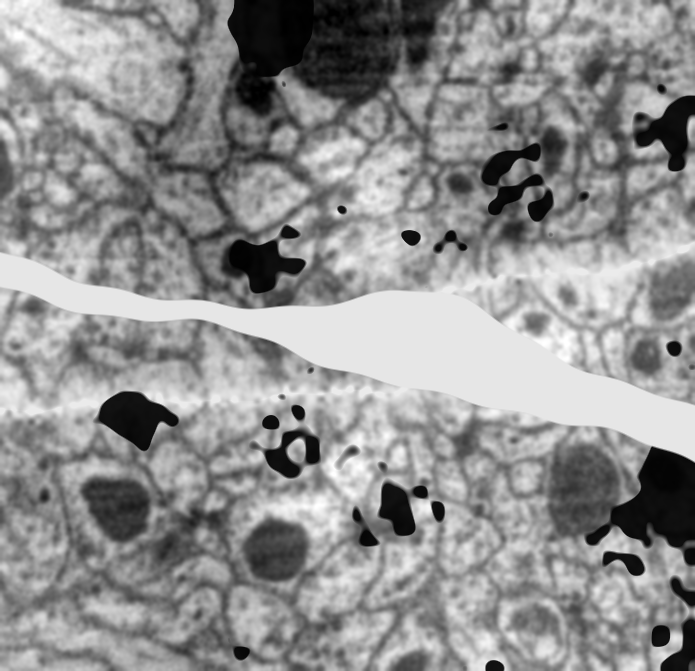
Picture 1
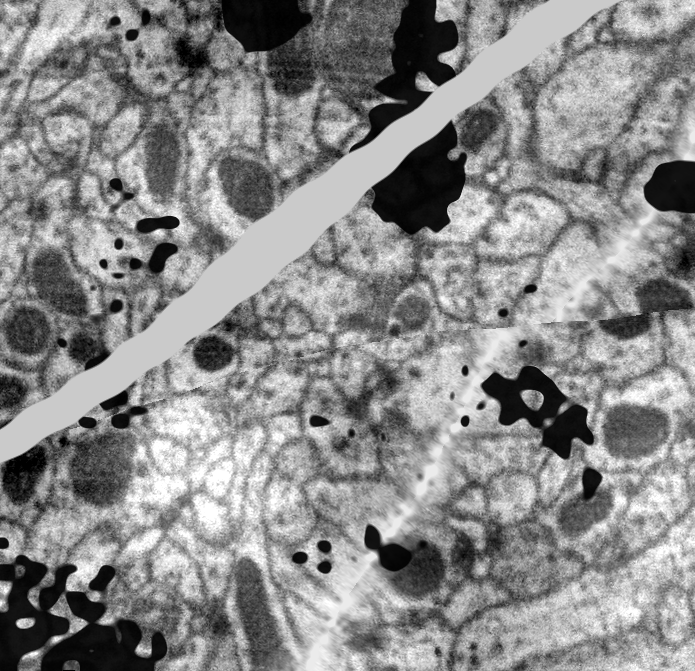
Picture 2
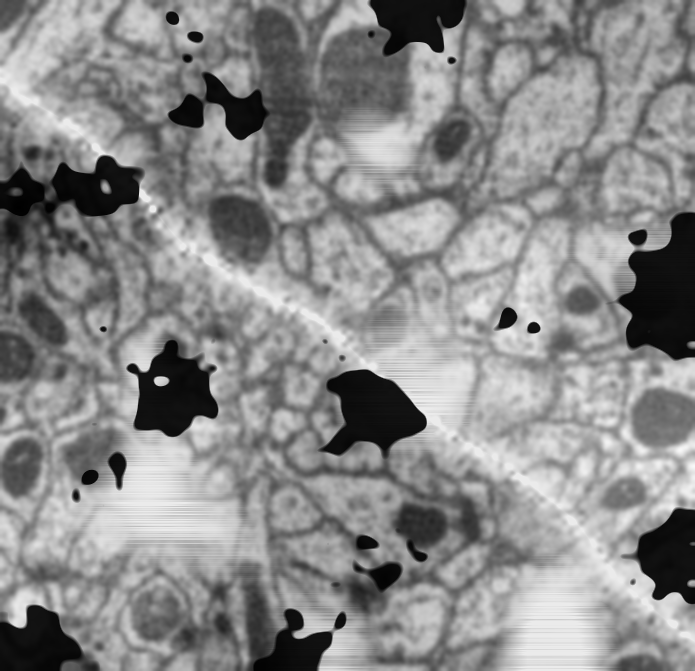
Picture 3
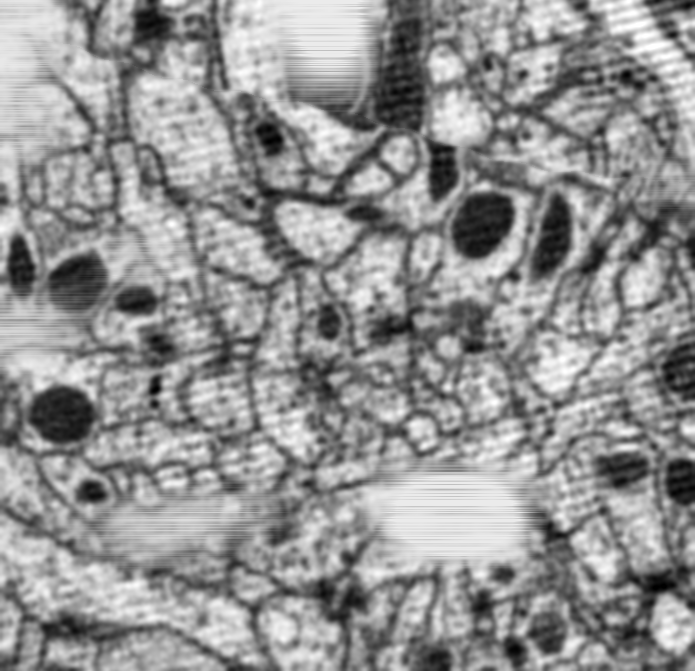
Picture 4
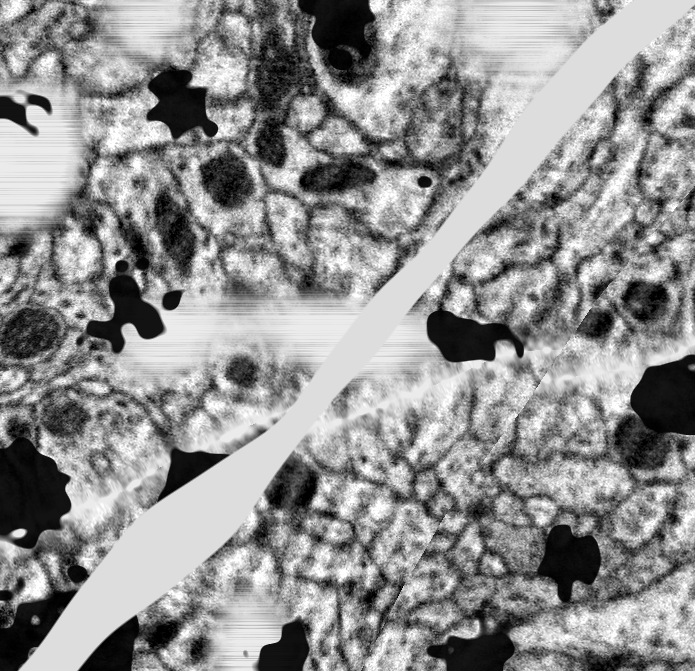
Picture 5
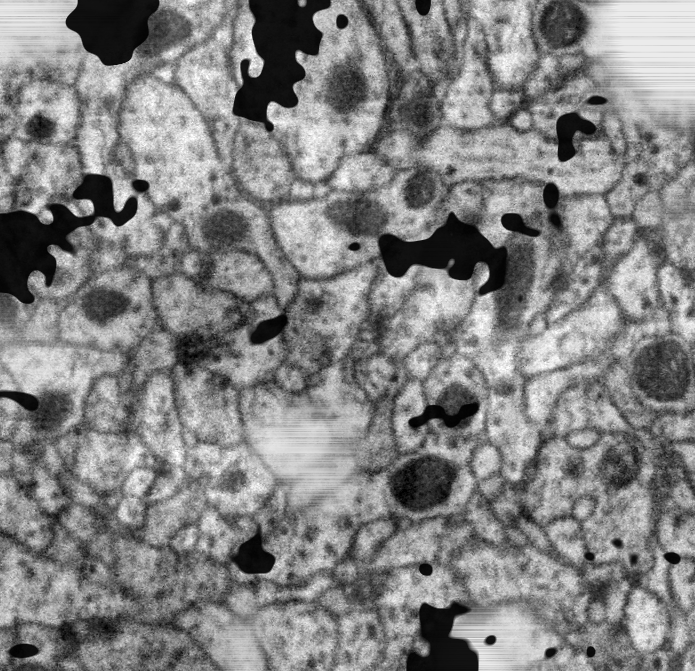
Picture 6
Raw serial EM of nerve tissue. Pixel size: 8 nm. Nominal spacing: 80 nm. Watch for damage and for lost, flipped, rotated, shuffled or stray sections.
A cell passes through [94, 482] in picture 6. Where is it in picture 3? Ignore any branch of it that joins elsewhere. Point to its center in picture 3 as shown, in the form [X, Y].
[522, 445]

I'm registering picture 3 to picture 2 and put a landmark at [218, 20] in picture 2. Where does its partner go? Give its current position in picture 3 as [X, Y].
[209, 55]

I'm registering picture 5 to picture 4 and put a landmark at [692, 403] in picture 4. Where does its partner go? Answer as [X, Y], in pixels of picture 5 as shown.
[16, 358]

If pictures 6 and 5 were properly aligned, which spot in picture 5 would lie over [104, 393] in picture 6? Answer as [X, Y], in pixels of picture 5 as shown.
[583, 423]

